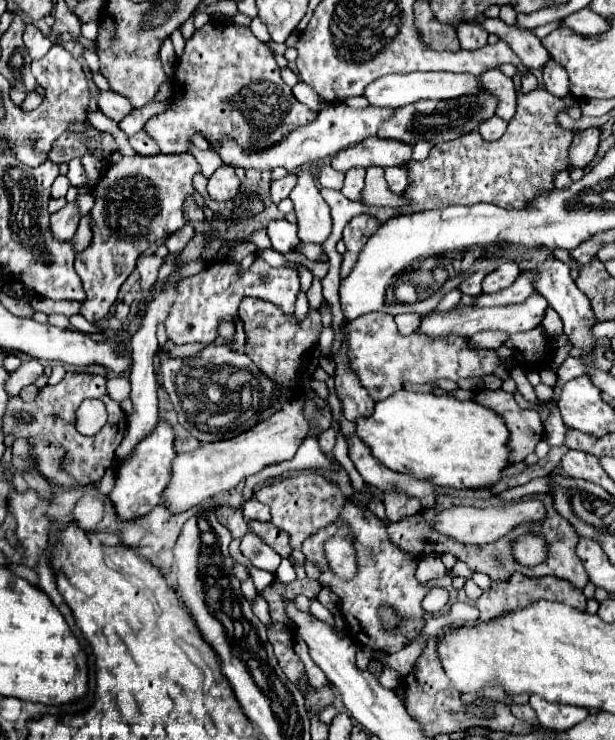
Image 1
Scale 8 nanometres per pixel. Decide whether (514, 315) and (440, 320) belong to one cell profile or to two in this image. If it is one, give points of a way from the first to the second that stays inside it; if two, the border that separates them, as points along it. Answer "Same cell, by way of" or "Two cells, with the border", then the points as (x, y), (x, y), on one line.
Same cell, by way of (513, 314)

